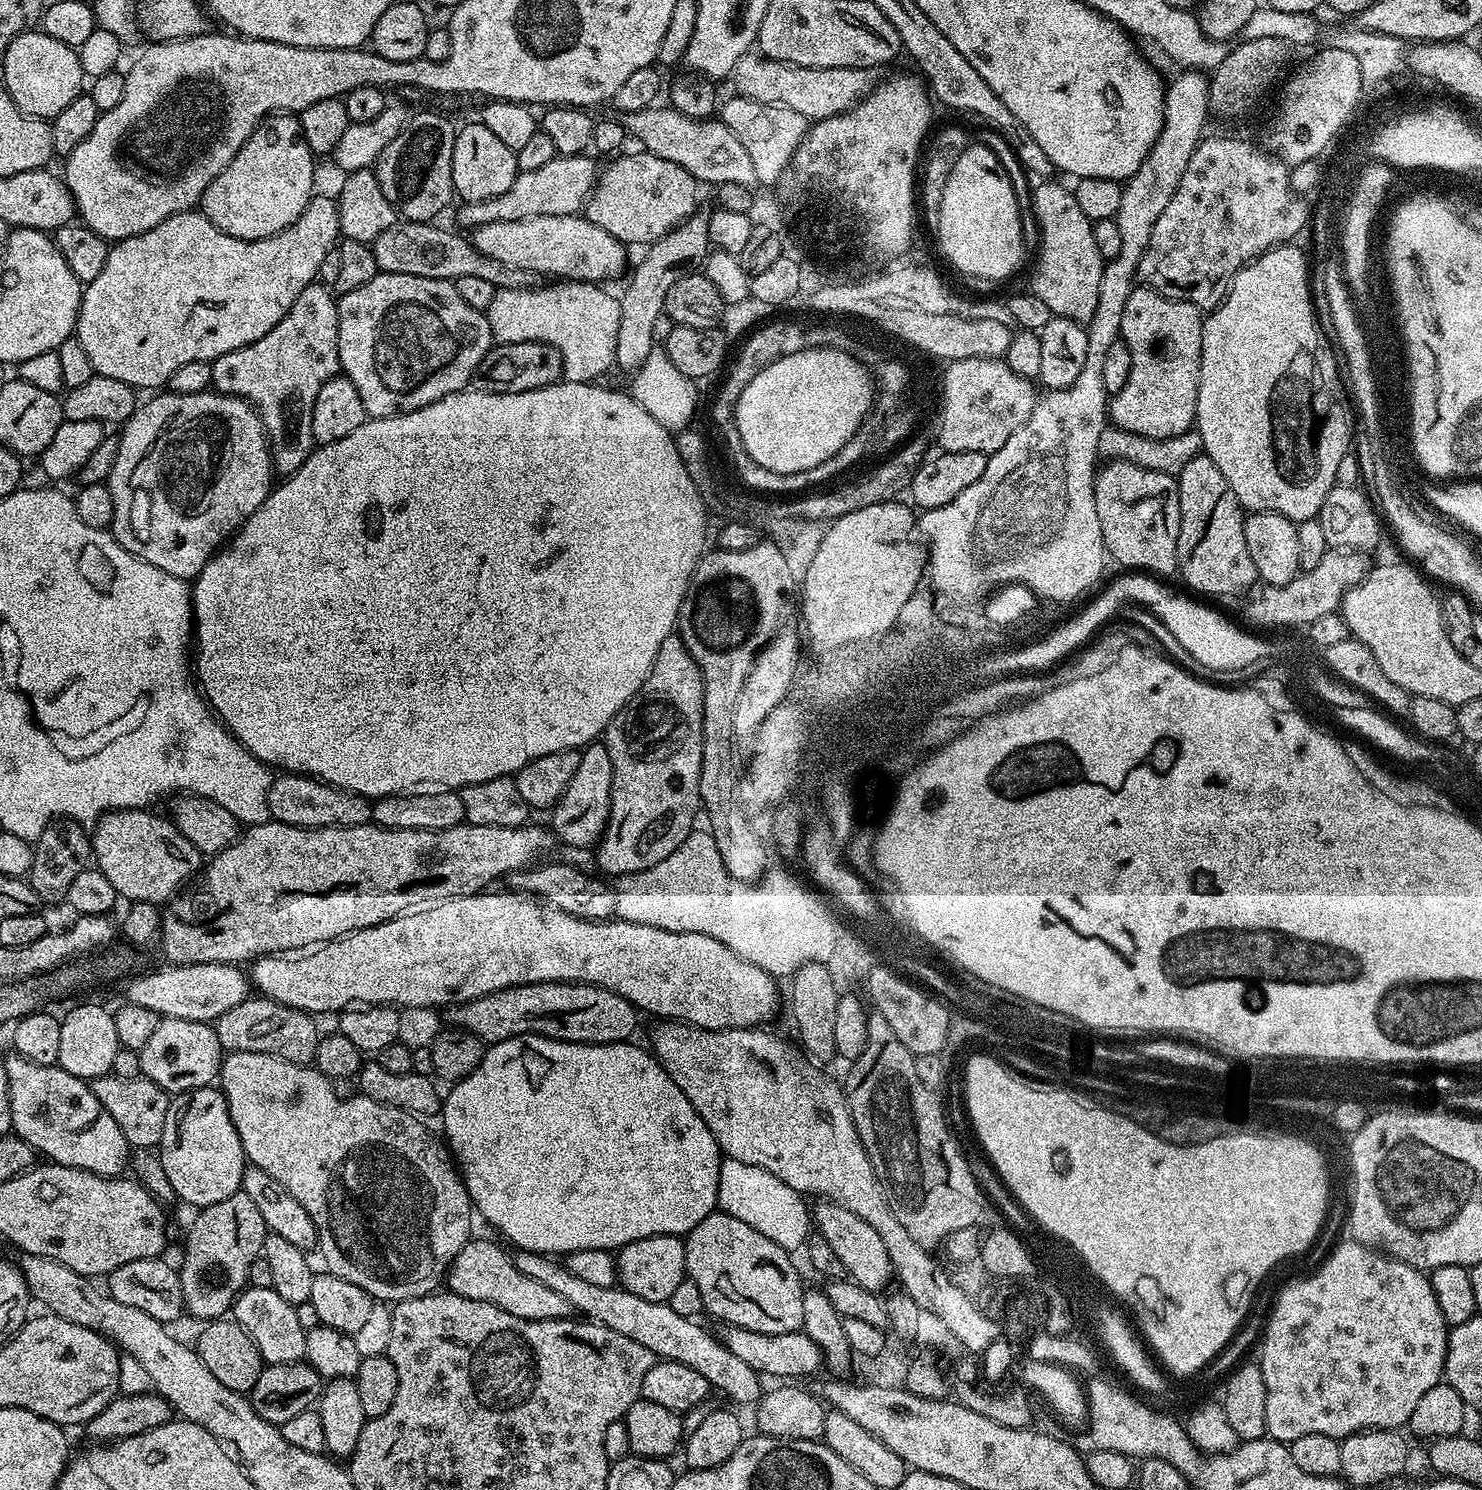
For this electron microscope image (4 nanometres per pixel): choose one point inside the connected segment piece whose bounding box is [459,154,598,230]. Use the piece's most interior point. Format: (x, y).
(561, 188)

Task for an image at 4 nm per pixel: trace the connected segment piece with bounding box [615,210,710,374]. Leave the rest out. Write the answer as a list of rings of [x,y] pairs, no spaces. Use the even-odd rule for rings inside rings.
[[[697,210],[690,218],[683,220],[678,227],[664,235],[661,240],[647,245],[644,261],[627,277],[628,285],[624,293],[619,293],[620,309],[618,310],[618,342],[616,343],[615,367],[627,374],[634,374],[646,362],[646,358],[654,350],[657,343],[654,338],[654,322],[664,315],[664,303],[670,286],[685,275],[686,270],[703,265],[704,257],[710,251],[708,235],[710,222],[708,212]]]

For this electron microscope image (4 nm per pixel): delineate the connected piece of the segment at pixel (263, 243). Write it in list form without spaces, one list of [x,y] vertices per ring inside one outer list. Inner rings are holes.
[[[320,194],[313,195],[306,210],[302,210],[302,214],[290,226],[286,226],[286,230],[261,240],[234,238],[230,234],[218,230],[218,226],[214,226],[210,222],[210,218],[206,218],[199,210],[179,212],[166,218],[166,222],[158,222],[158,226],[154,226],[154,230],[146,230],[146,234],[138,234],[125,240],[115,241],[109,247],[106,266],[102,270],[102,274],[98,274],[98,278],[94,278],[94,282],[83,285],[80,313],[76,319],[75,339],[80,341],[82,350],[86,350],[86,358],[90,358],[92,371],[95,375],[119,378],[121,382],[126,382],[137,390],[143,390],[143,388],[163,389],[167,385],[170,374],[174,374],[174,370],[179,370],[181,366],[186,366],[186,362],[202,362],[203,360],[211,362],[222,354],[230,354],[230,350],[250,346],[250,342],[258,342],[258,338],[270,334],[270,330],[274,330],[274,326],[278,326],[278,322],[282,322],[282,318],[286,318],[286,314],[290,310],[290,306],[294,306],[298,294],[302,294],[302,290],[306,290],[306,286],[310,286],[319,277],[322,258],[326,258],[326,254],[330,254],[330,250],[337,247],[340,239],[338,206],[331,195],[329,197],[320,196]]]

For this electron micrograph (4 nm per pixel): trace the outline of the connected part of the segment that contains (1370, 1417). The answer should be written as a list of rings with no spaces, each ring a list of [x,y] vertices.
[[[1355,1242],[1347,1243],[1338,1245],[1329,1254],[1328,1261],[1313,1276],[1296,1280],[1289,1288],[1281,1290],[1280,1297],[1272,1308],[1272,1317],[1268,1320],[1268,1329],[1264,1332],[1264,1345],[1260,1348],[1258,1363],[1266,1382],[1266,1433],[1281,1444],[1291,1445],[1298,1438],[1306,1438],[1306,1434],[1326,1434],[1341,1441],[1346,1436],[1367,1432],[1370,1428],[1403,1429],[1410,1414],[1414,1414],[1414,1406],[1418,1406],[1418,1398],[1422,1398],[1426,1390],[1441,1383],[1444,1374],[1450,1326],[1444,1320],[1442,1308],[1438,1306],[1431,1279],[1421,1269],[1401,1260],[1393,1260],[1391,1256],[1375,1248],[1367,1248],[1365,1244]]]

